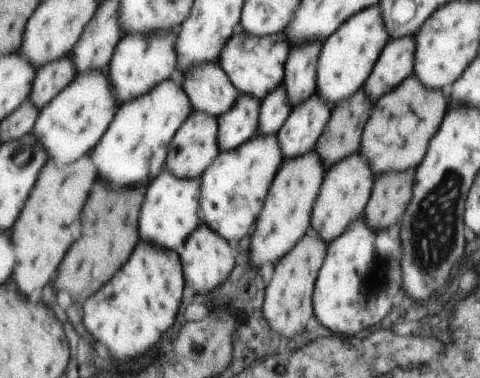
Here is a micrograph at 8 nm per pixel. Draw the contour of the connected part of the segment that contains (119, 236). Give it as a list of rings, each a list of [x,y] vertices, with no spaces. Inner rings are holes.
[[[143,184],[137,188],[125,190],[125,192],[107,192],[105,188],[93,188],[93,196],[89,196],[89,204],[83,208],[85,212],[85,232],[81,232],[81,238],[73,244],[69,250],[69,256],[65,256],[57,280],[55,280],[55,290],[57,292],[69,292],[75,302],[85,304],[89,296],[93,296],[97,290],[101,290],[113,276],[125,266],[129,256],[133,254],[137,242],[139,242],[139,232],[137,232],[137,218],[139,212],[143,210],[145,196],[150,184]]]

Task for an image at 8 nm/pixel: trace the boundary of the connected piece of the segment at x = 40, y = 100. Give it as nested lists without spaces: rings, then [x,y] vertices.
[[[65,56],[61,60],[49,62],[39,67],[33,83],[30,100],[37,108],[44,109],[64,88],[76,78],[77,66],[73,58]]]

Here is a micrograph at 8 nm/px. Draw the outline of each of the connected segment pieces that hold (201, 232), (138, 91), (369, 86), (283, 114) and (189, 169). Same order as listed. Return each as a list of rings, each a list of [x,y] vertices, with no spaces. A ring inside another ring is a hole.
[[[201,222],[201,226],[189,236],[188,243],[180,252],[184,274],[187,282],[193,286],[197,294],[207,294],[221,286],[235,268],[235,253],[231,250],[231,244],[223,240],[213,228]]]
[[[163,30],[163,32],[151,32],[149,36],[145,34],[137,34],[137,36],[123,37],[123,40],[117,46],[117,50],[113,55],[111,64],[108,66],[109,80],[113,86],[113,92],[117,94],[117,102],[123,104],[131,102],[147,92],[151,92],[155,86],[163,81],[169,80],[177,76],[177,38],[179,38],[179,30],[177,34],[173,34],[175,30]]]
[[[414,35],[388,39],[371,74],[365,80],[363,92],[374,103],[381,95],[399,86],[413,72],[416,41]]]
[[[284,85],[271,92],[262,101],[258,134],[278,134],[293,109]]]
[[[193,111],[185,121],[183,127],[177,132],[173,139],[172,146],[169,147],[166,170],[175,174],[177,178],[199,178],[217,160],[221,153],[219,145],[220,121],[217,116],[205,114],[205,112]]]

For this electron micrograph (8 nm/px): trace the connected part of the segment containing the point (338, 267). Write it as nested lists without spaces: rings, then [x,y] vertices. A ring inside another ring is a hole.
[[[361,217],[349,224],[343,235],[329,243],[327,260],[317,278],[313,295],[317,322],[321,322],[325,328],[329,328],[333,334],[339,334],[339,336],[355,336],[363,328],[377,324],[391,310],[391,298],[399,294],[403,278],[400,260],[401,240],[399,240],[398,223],[381,230],[373,230],[365,226],[365,220]]]

